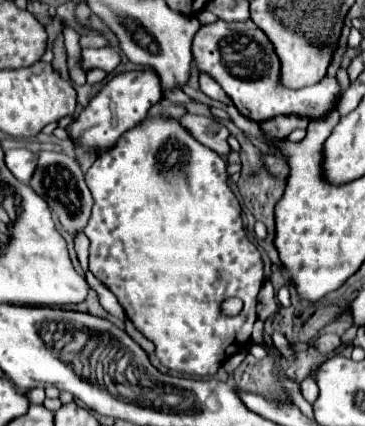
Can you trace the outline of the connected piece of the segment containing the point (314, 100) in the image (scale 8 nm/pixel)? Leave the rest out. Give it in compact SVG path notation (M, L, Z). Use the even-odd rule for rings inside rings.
M215 21L209 25L201 25L199 31L193 37L193 63L199 73L211 75L223 91L231 97L239 113L255 123L273 119L277 115L301 115L309 119L319 119L327 111L333 109L339 85L335 77L325 77L325 81L319 81L317 85L311 85L299 91L281 89L277 85L279 77L279 61L275 55L275 49L271 41L253 25L253 21L245 23L225 23Z

